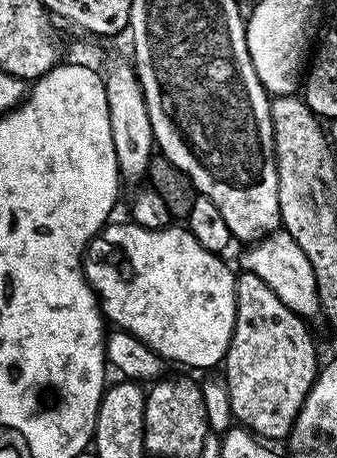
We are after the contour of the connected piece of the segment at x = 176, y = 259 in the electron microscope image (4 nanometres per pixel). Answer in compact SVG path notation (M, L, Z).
M132 220L112 221L103 227L101 239L107 246L119 246L123 259L119 270L111 262L102 262L97 255L86 255L85 273L91 289L99 299L101 313L108 323L139 338L150 350L155 350L168 363L180 362L195 370L211 370L227 356L227 349L235 327L236 275L222 261L220 255L197 244L191 231L179 224L170 224L162 230L138 226Z

